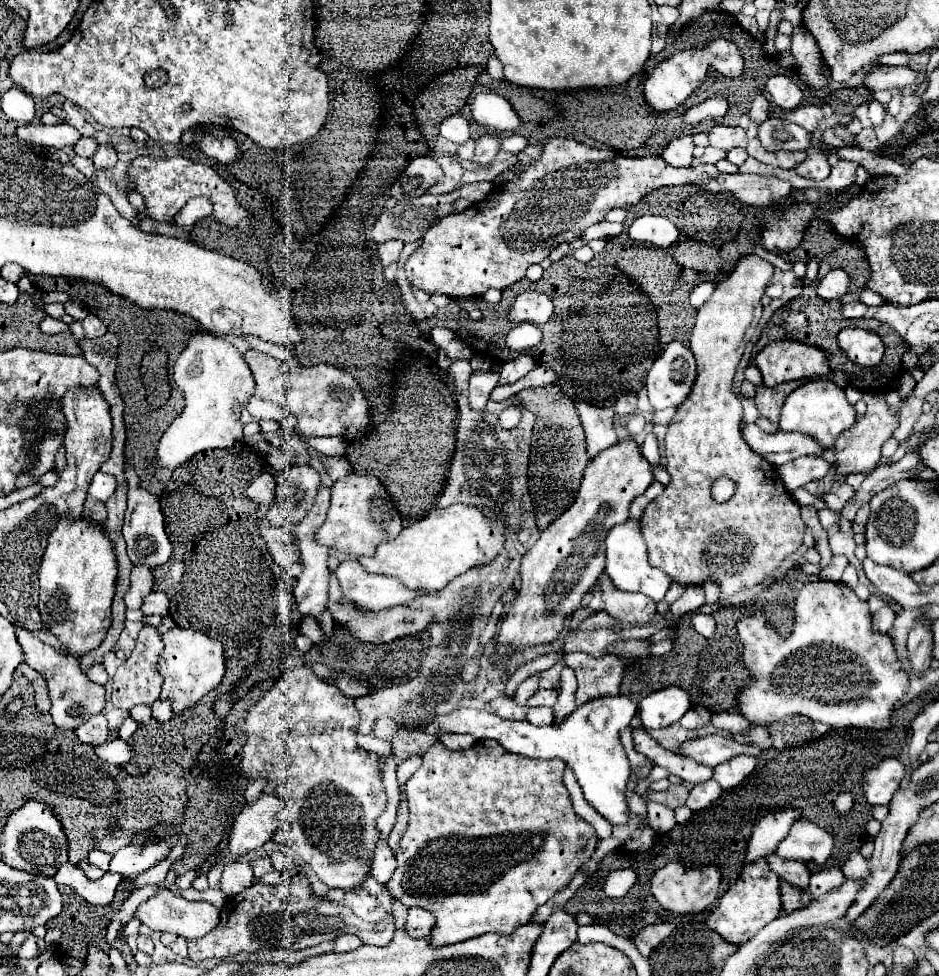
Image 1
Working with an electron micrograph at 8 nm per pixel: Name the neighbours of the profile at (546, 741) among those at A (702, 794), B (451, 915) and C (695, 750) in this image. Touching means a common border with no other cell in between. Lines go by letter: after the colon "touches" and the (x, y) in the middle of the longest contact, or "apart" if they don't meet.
A: apart
B: touches (522, 755)
C: apart

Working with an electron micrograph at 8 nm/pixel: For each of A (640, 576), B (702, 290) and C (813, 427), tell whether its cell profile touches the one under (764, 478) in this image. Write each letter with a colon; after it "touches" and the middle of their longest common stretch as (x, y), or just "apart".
A: touches (647, 554)
B: touches (709, 297)
C: apart

